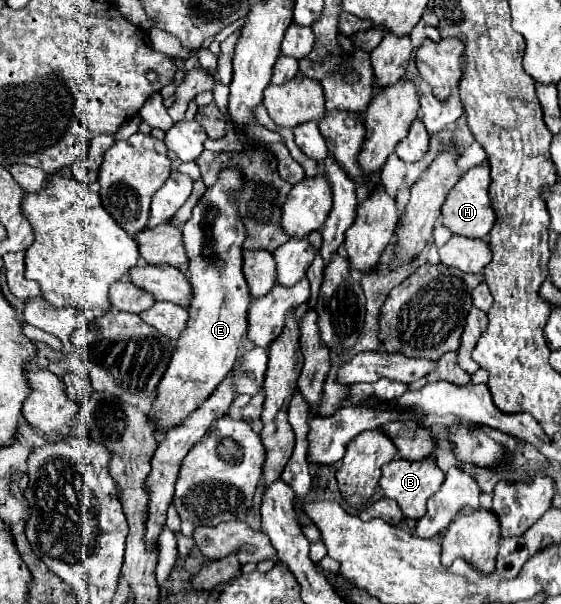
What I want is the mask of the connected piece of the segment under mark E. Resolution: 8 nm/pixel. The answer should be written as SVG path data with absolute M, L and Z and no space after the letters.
M224 168L218 174L218 180L214 186L206 188L202 198L192 210L192 218L184 224L184 246L186 254L190 258L190 284L192 284L192 304L188 308L190 320L186 324L186 330L176 342L174 356L168 364L168 370L164 372L160 384L158 384L158 396L154 400L154 406L150 410L150 420L160 424L162 430L170 430L178 426L190 412L194 412L214 390L216 386L226 378L226 374L234 368L242 338L248 332L248 304L250 304L250 290L242 274L242 244L246 240L244 224L240 222L240 214L236 210L236 198L240 196L240 190L244 188L244 176L238 168Z

